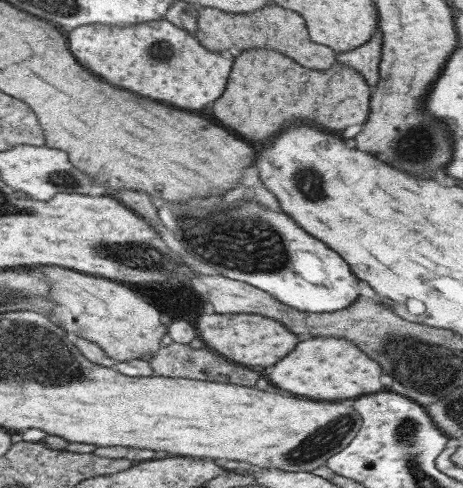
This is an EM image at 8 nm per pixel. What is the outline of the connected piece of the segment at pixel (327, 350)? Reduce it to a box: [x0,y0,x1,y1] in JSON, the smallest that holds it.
[270,338,382,400]

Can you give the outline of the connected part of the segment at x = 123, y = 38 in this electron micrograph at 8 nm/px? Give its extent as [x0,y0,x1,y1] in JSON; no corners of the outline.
[68,20,234,110]

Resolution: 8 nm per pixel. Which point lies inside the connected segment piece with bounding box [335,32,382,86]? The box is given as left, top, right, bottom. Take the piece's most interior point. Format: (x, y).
(366, 60)

